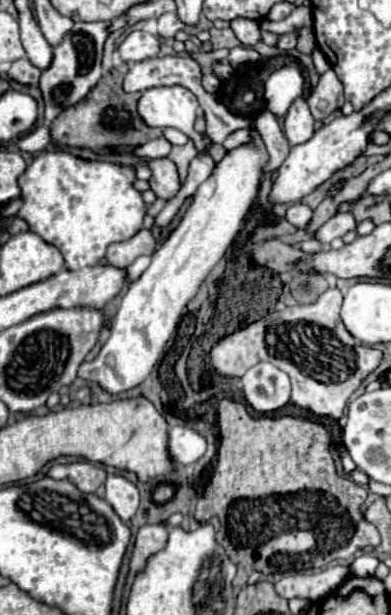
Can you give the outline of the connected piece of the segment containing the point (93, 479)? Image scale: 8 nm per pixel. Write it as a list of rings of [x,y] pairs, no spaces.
[[[75,461],[75,463],[55,463],[49,471],[47,471],[47,477],[51,479],[67,479],[71,481],[79,491],[83,493],[93,493],[97,491],[99,485],[103,485],[105,481],[105,471],[97,465],[91,465],[91,463],[81,463],[81,461]]]

